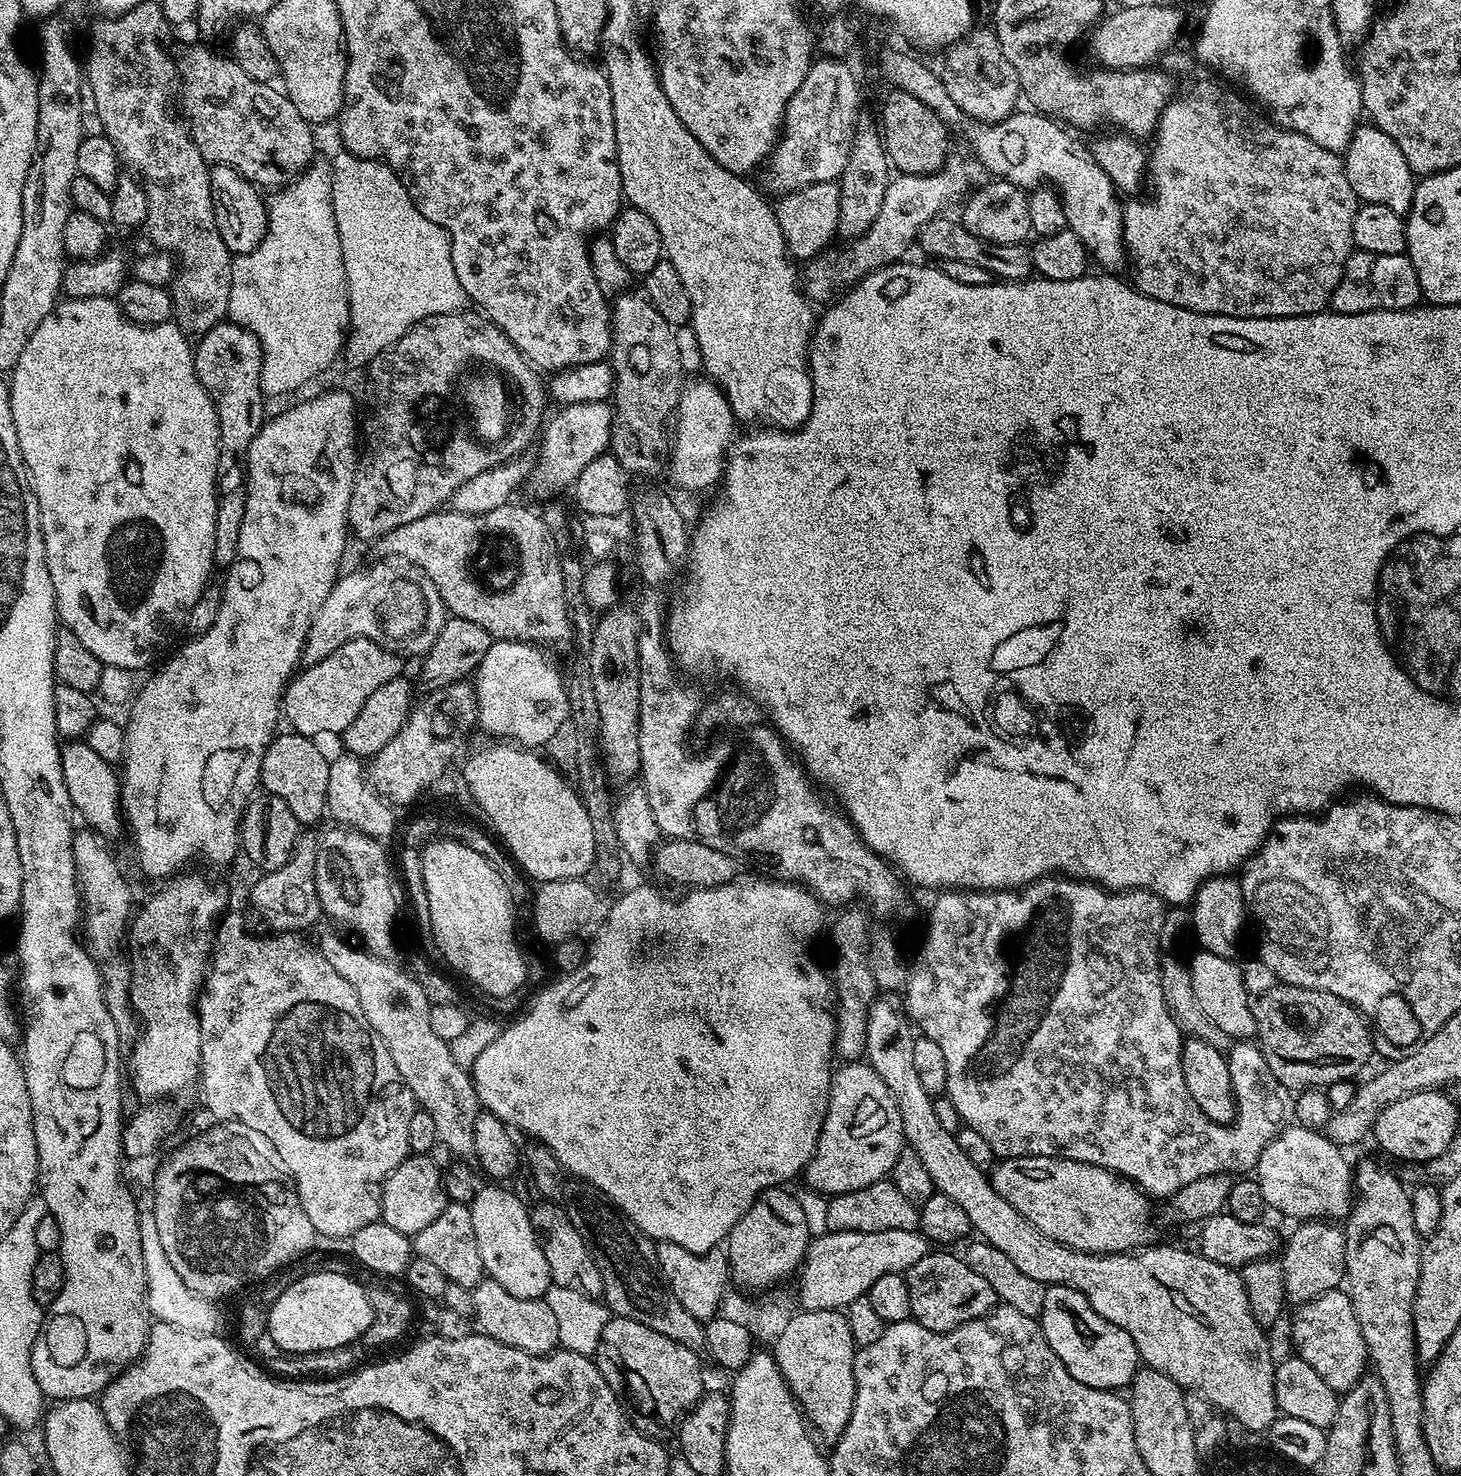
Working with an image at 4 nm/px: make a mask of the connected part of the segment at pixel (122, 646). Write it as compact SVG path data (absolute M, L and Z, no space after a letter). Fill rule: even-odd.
M87 296L81 300L64 298L57 303L46 318L42 318L42 323L38 325L38 330L26 342L26 350L22 350L22 358L18 358L16 367L10 373L10 391L8 401L12 407L12 417L14 426L18 434L18 446L24 459L24 465L28 467L28 478L32 482L32 489L38 502L38 514L40 515L40 529L44 535L44 561L50 570L50 582L54 582L54 594L56 595L56 610L63 627L68 628L74 634L78 634L78 639L86 645L86 650L94 654L101 664L105 666L118 666L119 668L131 668L139 670L144 668L156 656L156 651L168 640L168 635L175 628L185 627L190 606L198 602L198 598L203 594L205 588L209 587L208 575L214 572L214 561L212 555L216 547L214 546L214 518L216 517L216 471L218 470L218 454L220 453L220 435L218 434L218 414L212 405L212 399L208 397L208 391L202 386L202 382L196 376L196 367L192 365L194 355L193 345L189 337L185 336L175 323L166 324L137 324L136 321L128 319L120 311L120 305L115 299L106 296Z

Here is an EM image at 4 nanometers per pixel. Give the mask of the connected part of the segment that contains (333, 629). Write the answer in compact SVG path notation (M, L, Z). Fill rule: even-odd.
M384 558L381 564L372 564L361 572L345 571L333 584L326 602L314 614L314 622L306 634L300 664L304 668L322 662L334 654L338 646L351 640L367 638L378 646L396 653L401 658L423 658L438 642L446 619L446 609L438 586L418 566L393 562Z

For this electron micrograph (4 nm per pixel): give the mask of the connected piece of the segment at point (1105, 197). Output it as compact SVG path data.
M1017 110L996 124L976 122L971 125L973 128L968 132L968 140L972 143L972 148L976 151L981 166L989 172L989 177L1005 180L1025 190L1041 186L1055 188L1060 193L1060 201L1064 207L1066 228L1076 234L1081 242L1087 246L1089 257L1095 263L1097 260L1104 267L1101 269L1112 274L1119 273L1119 268L1126 264L1124 213L1121 197L1110 182L1110 178L1106 178L1106 170L1102 170L1102 166L1098 166L1098 162L1094 162L1091 147L1086 146L1080 140L1075 140L1072 137L1075 135L1067 127L1061 126L1055 119L1035 110L1027 111Z

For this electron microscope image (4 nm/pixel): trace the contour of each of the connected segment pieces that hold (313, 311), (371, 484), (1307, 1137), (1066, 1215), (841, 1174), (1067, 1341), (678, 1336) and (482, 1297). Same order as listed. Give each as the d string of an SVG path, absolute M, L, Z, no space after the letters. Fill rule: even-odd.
M319 162L300 173L295 180L283 185L279 190L271 193L268 205L268 229L262 238L260 245L253 252L247 252L245 256L236 256L232 261L232 285L230 286L230 302L228 303L228 316L231 323L240 324L243 328L249 328L260 339L260 348L264 352L264 361L260 367L260 389L265 397L284 396L303 384L308 384L319 372L324 372L341 355L345 339L348 335L348 283L346 282L346 270L342 262L342 242L338 238L338 226L334 218L334 206L332 205L332 181L327 167Z
M479 310L438 314L418 322L409 332L402 334L394 346L382 350L382 354L372 360L366 375L372 393L368 396L368 417L362 420L362 451L358 456L356 475L352 477L348 507L348 527L355 539L357 536L360 540L379 542L386 534L390 534L390 530L398 530L398 526L406 526L406 522L414 522L426 514L441 511L451 501L454 490L462 486L462 482L470 482L474 474L482 474L482 470L491 468L499 460L512 462L520 458L531 446L532 439L534 444L541 435L549 415L550 393L545 377L540 377L543 375L522 354L522 350L518 350L508 335ZM471 360L495 370L515 391L516 388L520 391L520 417L518 412L503 440L495 446L485 447L463 419L456 420L448 405L452 383L461 379L460 371Z
M1289 1126L1276 1133L1262 1150L1254 1169L1265 1205L1284 1216L1293 1216L1296 1222L1336 1222L1347 1217L1354 1199L1354 1168L1343 1154L1334 1142L1314 1128Z
M1010 1156L991 1169L990 1179L994 1190L998 1190L1030 1226L1074 1250L1106 1256L1110 1252L1132 1252L1149 1243L1148 1235L1152 1232L1148 1221L1152 1216L1149 1197L1131 1180L1115 1172L1077 1160L1062 1160L1059 1156Z
M844 1062L835 1069L832 1088L828 1091L828 1109L824 1115L824 1125L814 1154L802 1173L802 1180L812 1191L829 1198L862 1190L885 1179L891 1173L894 1162L898 1162L898 1154L905 1151L905 1148L902 1118L886 1082L878 1078L876 1071L867 1062Z
M1061 1284L1045 1287L1038 1319L1041 1330L1046 1334L1046 1342L1050 1342L1050 1350L1058 1354L1062 1366L1066 1366L1066 1370L1070 1370L1070 1374L1078 1378L1078 1382L1109 1390L1124 1390L1131 1385L1142 1364L1134 1346L1134 1338L1130 1338L1126 1330L1114 1326L1114 1322L1106 1322L1106 1318L1102 1318L1102 1314L1098 1314L1098 1310L1094 1310L1094 1306L1090 1306L1090 1302L1086 1302L1086 1298L1078 1290Z
M579 1178L569 1179L565 1183L562 1206L570 1222L574 1222L574 1230L582 1234L582 1242L586 1242L594 1258L598 1274L602 1274L602 1300L609 1313L642 1322L642 1326L650 1326L650 1330L658 1330L658 1334L666 1334L691 1352L699 1353L704 1348L704 1324L696 1320L694 1314L682 1306L682 1302L678 1302L669 1288L664 1273L660 1271L654 1241L638 1230L628 1215L594 1185L585 1184Z
M487 1278L481 1280L477 1288L472 1289L472 1297L474 1310L471 1319L483 1335L494 1338L506 1346L526 1350L526 1354L535 1356L557 1351L559 1344L556 1343L562 1340L562 1333L558 1330L558 1321L550 1311L547 1299L514 1298L514 1294L502 1290L498 1282Z

